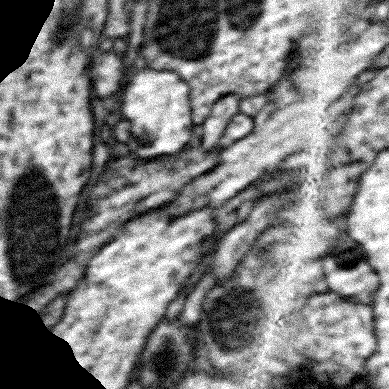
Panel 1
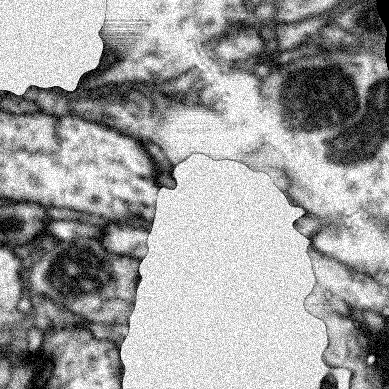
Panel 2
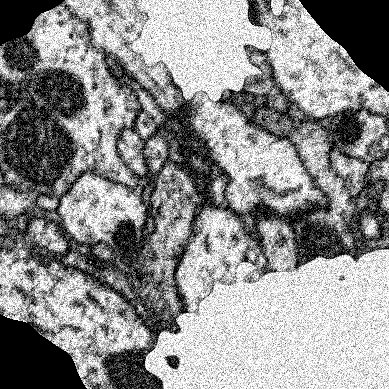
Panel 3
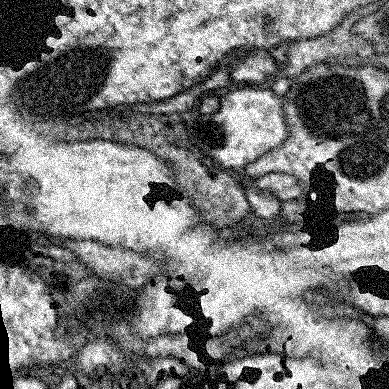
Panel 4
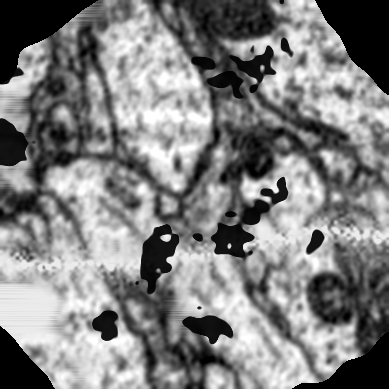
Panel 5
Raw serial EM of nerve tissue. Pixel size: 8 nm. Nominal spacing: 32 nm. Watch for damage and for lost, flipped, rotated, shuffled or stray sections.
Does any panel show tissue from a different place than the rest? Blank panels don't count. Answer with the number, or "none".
none

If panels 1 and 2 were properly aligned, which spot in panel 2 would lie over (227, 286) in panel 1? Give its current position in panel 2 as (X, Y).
(105, 253)

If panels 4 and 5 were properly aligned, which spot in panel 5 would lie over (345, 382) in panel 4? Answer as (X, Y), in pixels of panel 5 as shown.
(129, 380)

